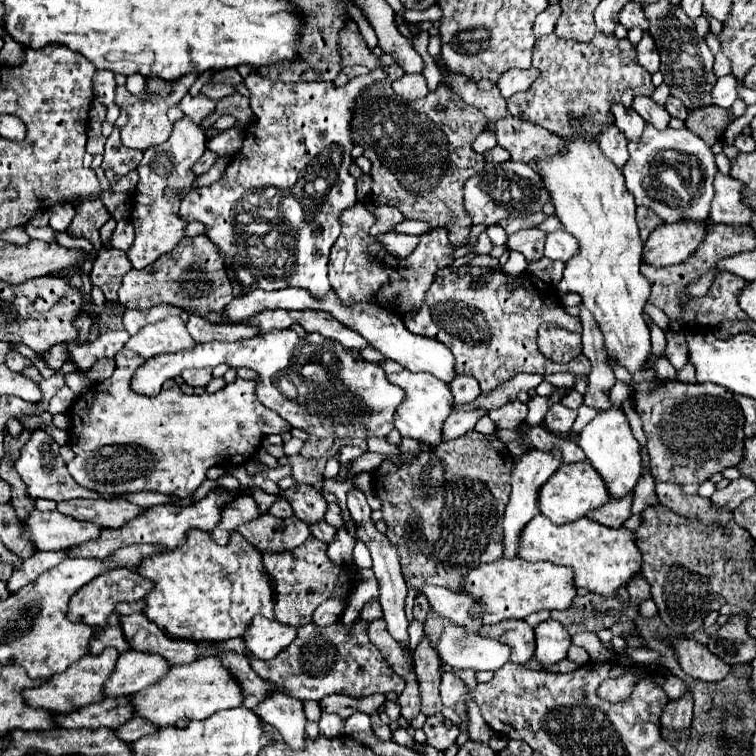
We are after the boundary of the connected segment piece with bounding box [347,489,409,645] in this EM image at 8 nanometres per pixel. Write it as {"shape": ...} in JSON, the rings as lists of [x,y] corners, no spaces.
{"shape":[[[351,489],[347,493],[347,505],[349,505],[349,511],[351,511],[351,517],[357,525],[357,539],[363,541],[367,547],[369,547],[369,553],[373,557],[373,571],[375,571],[375,577],[379,581],[379,587],[381,587],[381,595],[379,595],[379,603],[381,603],[381,609],[383,609],[383,617],[387,621],[387,629],[389,633],[401,641],[401,645],[407,645],[409,643],[409,633],[407,633],[407,627],[409,627],[409,621],[405,617],[405,595],[407,595],[407,585],[405,585],[405,579],[403,579],[403,573],[401,573],[401,565],[399,565],[399,555],[395,553],[395,545],[391,545],[387,541],[387,537],[383,533],[379,533],[375,529],[375,523],[371,521],[371,507],[367,505],[367,499],[365,495],[359,491],[359,489]]]}

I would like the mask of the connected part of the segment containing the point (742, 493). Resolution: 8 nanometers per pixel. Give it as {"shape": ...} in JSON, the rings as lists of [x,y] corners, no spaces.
{"shape":[[[737,479],[731,481],[723,491],[715,491],[713,493],[713,505],[727,505],[727,509],[737,509],[737,505],[745,499],[751,497],[755,493],[755,483],[749,479]]]}

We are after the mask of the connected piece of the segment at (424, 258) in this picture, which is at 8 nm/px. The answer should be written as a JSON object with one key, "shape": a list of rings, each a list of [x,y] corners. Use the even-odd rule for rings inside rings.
{"shape":[[[357,201],[351,209],[341,213],[341,235],[331,249],[329,259],[329,279],[331,287],[337,291],[343,303],[353,305],[359,301],[371,301],[395,313],[409,313],[419,309],[423,297],[437,273],[437,269],[451,265],[451,245],[445,227],[431,229],[429,233],[421,235],[421,243],[417,249],[405,257],[393,257],[387,253],[371,235],[370,228],[375,223],[375,217],[365,209],[361,201]]]}

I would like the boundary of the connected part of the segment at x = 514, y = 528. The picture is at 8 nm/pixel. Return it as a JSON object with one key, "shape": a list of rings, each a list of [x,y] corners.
{"shape":[[[531,449],[527,455],[521,455],[515,459],[513,463],[513,473],[511,473],[511,483],[513,483],[513,491],[511,491],[511,501],[505,509],[505,521],[503,521],[503,529],[505,529],[505,557],[513,559],[517,555],[517,547],[519,547],[519,537],[523,527],[535,517],[539,515],[539,507],[537,507],[537,491],[539,487],[557,471],[557,467],[561,465],[559,461],[559,449],[555,449],[555,453],[543,453],[537,449]]]}

